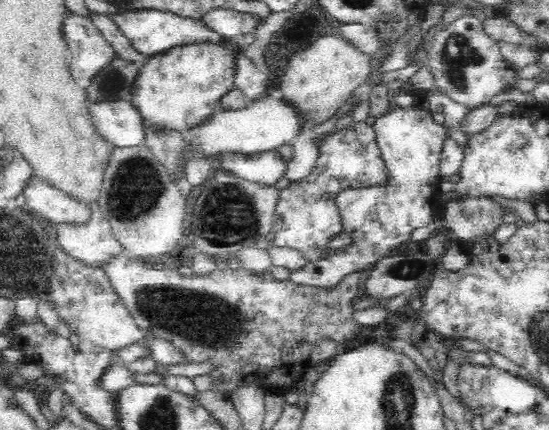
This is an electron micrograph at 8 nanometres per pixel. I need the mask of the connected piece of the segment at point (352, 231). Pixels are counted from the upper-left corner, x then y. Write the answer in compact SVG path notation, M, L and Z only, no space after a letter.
M417 105L390 110L379 117L373 127L386 164L388 185L357 192L348 190L337 197L343 232L351 236L353 244L348 249L332 252L327 259L307 262L297 271L289 272L288 278L297 285L331 287L348 273L369 270L374 261L410 241L415 229L423 228L433 220L433 205L429 203L429 198L440 193L443 181L441 153L449 141L449 130L444 124L437 124L429 110Z

